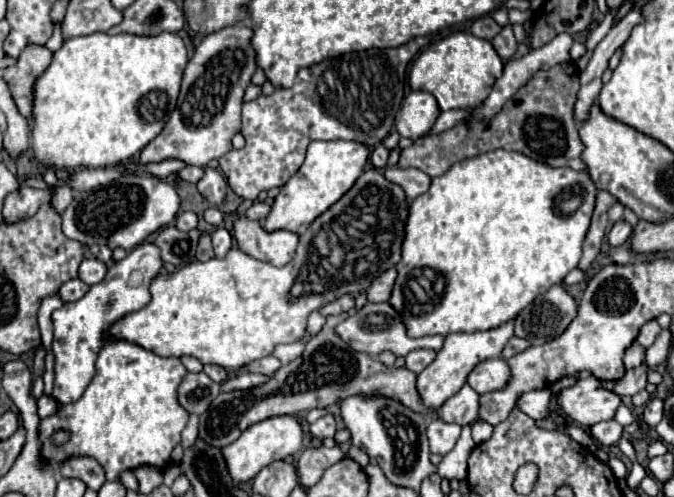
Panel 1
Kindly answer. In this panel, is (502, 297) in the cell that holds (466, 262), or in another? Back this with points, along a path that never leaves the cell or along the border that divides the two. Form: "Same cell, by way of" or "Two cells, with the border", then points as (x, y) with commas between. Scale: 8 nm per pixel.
Same cell, by way of (478, 280), (496, 297)

